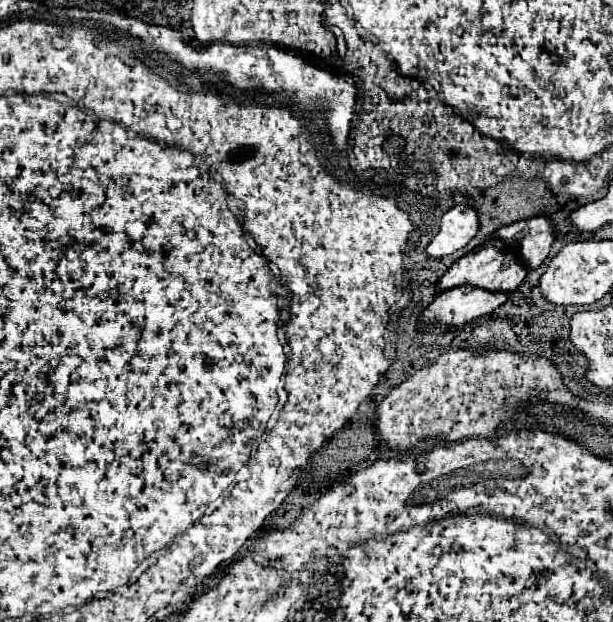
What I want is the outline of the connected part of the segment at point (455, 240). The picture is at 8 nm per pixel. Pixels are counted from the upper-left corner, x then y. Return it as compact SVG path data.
M454 206L440 220L440 232L428 244L426 254L432 258L448 256L466 246L478 232L478 216L470 206Z

